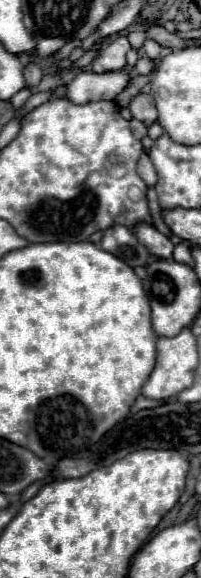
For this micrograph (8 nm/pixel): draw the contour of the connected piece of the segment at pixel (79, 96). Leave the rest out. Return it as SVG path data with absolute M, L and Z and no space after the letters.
M82 71L74 77L74 81L68 85L66 97L72 103L90 103L90 101L112 101L116 95L120 95L126 85L130 83L132 75L128 71L108 71L104 75Z

